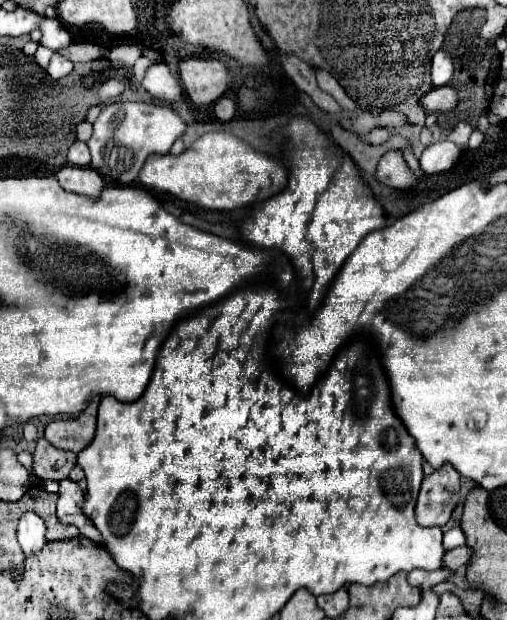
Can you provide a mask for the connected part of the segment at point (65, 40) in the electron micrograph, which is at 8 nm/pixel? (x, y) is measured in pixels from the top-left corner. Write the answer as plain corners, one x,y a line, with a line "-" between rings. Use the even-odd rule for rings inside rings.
44,16
44,22
42,22
40,30
42,30
40,44
54,50
54,52
60,52
60,50
68,48
70,44
74,44
66,26
60,20
50,20
50,18

